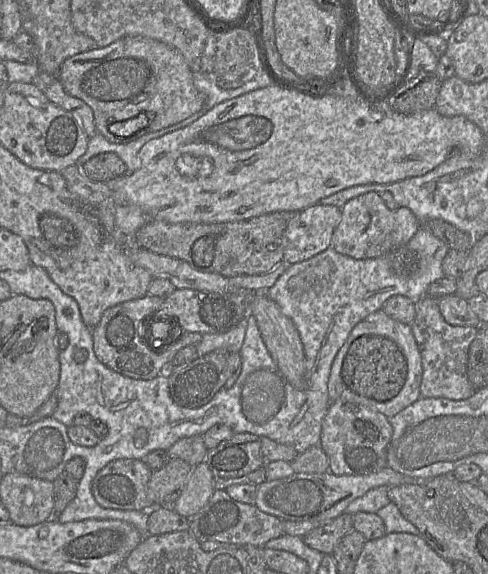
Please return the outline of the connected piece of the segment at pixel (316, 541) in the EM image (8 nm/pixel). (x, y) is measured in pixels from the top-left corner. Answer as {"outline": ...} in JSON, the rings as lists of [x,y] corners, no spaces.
{"outline":[[[344,512],[332,521],[312,529],[302,538],[310,548],[324,555],[331,555],[338,542],[352,530],[353,517]]]}

